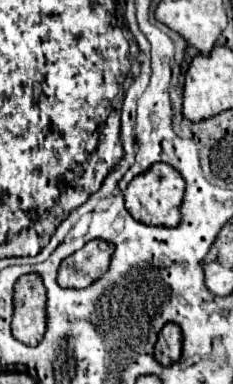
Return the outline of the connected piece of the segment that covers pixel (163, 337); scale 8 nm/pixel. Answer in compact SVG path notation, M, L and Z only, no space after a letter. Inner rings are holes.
M166 323L158 335L158 343L156 343L156 351L154 351L154 357L158 359L158 363L162 363L162 365L176 363L180 359L182 341L184 341L182 329L176 323Z

